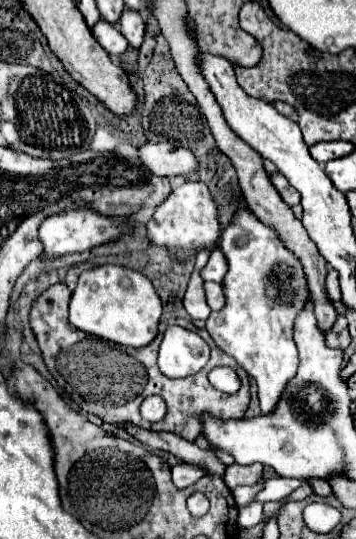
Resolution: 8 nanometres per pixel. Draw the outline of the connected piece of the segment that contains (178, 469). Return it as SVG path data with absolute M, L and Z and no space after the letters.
M176 464L172 468L172 482L176 488L188 488L192 486L196 480L200 480L202 476L206 476L206 470L204 468L196 468L192 464Z

